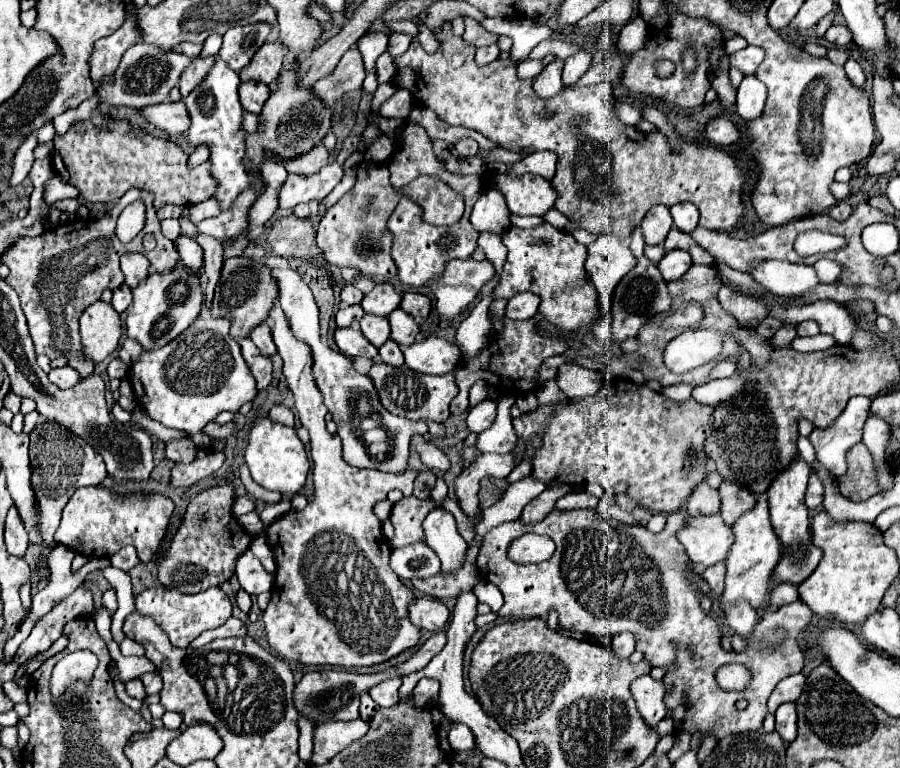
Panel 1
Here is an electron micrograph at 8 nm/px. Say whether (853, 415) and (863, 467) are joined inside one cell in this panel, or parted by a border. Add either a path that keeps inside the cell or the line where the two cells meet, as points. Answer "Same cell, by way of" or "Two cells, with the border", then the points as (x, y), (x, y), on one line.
Two cells, with the border (836, 480), (840, 479), (840, 476), (844, 476), (847, 472), (847, 453), (850, 451), (850, 448), (853, 448), (861, 441)

